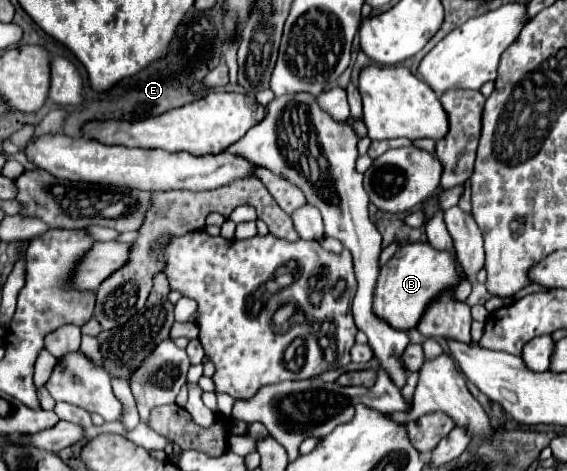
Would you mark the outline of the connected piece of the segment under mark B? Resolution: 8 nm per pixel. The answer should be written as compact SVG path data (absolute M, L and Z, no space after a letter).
M406 242L406 246L398 248L396 256L392 256L380 270L376 292L374 292L374 310L380 318L384 318L396 330L416 328L424 310L444 292L456 290L462 282L458 274L458 264L448 250L436 250L430 242Z

